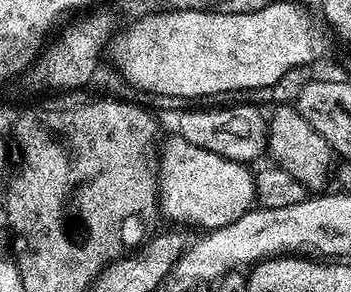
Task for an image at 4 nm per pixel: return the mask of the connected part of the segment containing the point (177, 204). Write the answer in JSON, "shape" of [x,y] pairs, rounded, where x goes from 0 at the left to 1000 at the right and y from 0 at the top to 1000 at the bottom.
{"shape":[[[538,497],[510,500],[507,517],[507,613],[479,613],[456,654],[456,716],[484,750],[510,750],[519,764],[556,764],[564,784],[607,784],[635,777],[672,743],[695,743],[726,705],[726,589],[695,558],[667,545],[641,545],[578,503]]]}

